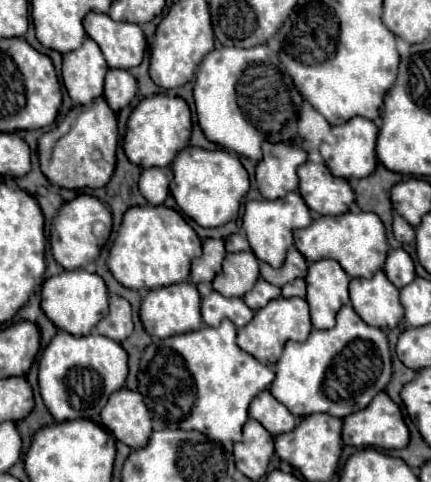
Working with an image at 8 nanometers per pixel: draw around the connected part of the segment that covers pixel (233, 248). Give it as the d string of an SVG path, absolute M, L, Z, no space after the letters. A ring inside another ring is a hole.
M243 232L231 234L225 242L227 242L227 252L247 252L249 250L249 242L243 236Z

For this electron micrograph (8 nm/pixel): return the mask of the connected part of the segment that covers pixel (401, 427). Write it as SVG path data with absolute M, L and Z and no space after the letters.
M379 392L371 404L363 410L357 410L355 414L349 414L343 418L343 432L341 432L345 446L357 446L357 448L383 448L383 450L399 450L405 448L409 442L409 430L405 426L403 414L399 406L385 394Z

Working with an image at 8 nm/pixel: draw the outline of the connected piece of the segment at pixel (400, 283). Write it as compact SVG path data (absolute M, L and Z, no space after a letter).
M403 248L389 252L383 272L387 274L387 278L389 278L397 288L407 286L407 284L413 282L413 278L415 278L413 260L411 260L411 256L409 256Z

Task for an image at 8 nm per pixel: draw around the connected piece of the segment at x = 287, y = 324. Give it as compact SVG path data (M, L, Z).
M275 298L265 308L259 308L253 316L253 320L237 330L237 346L255 356L259 362L267 366L275 366L279 360L283 346L287 340L303 342L311 334L311 318L309 318L309 304L303 298Z

